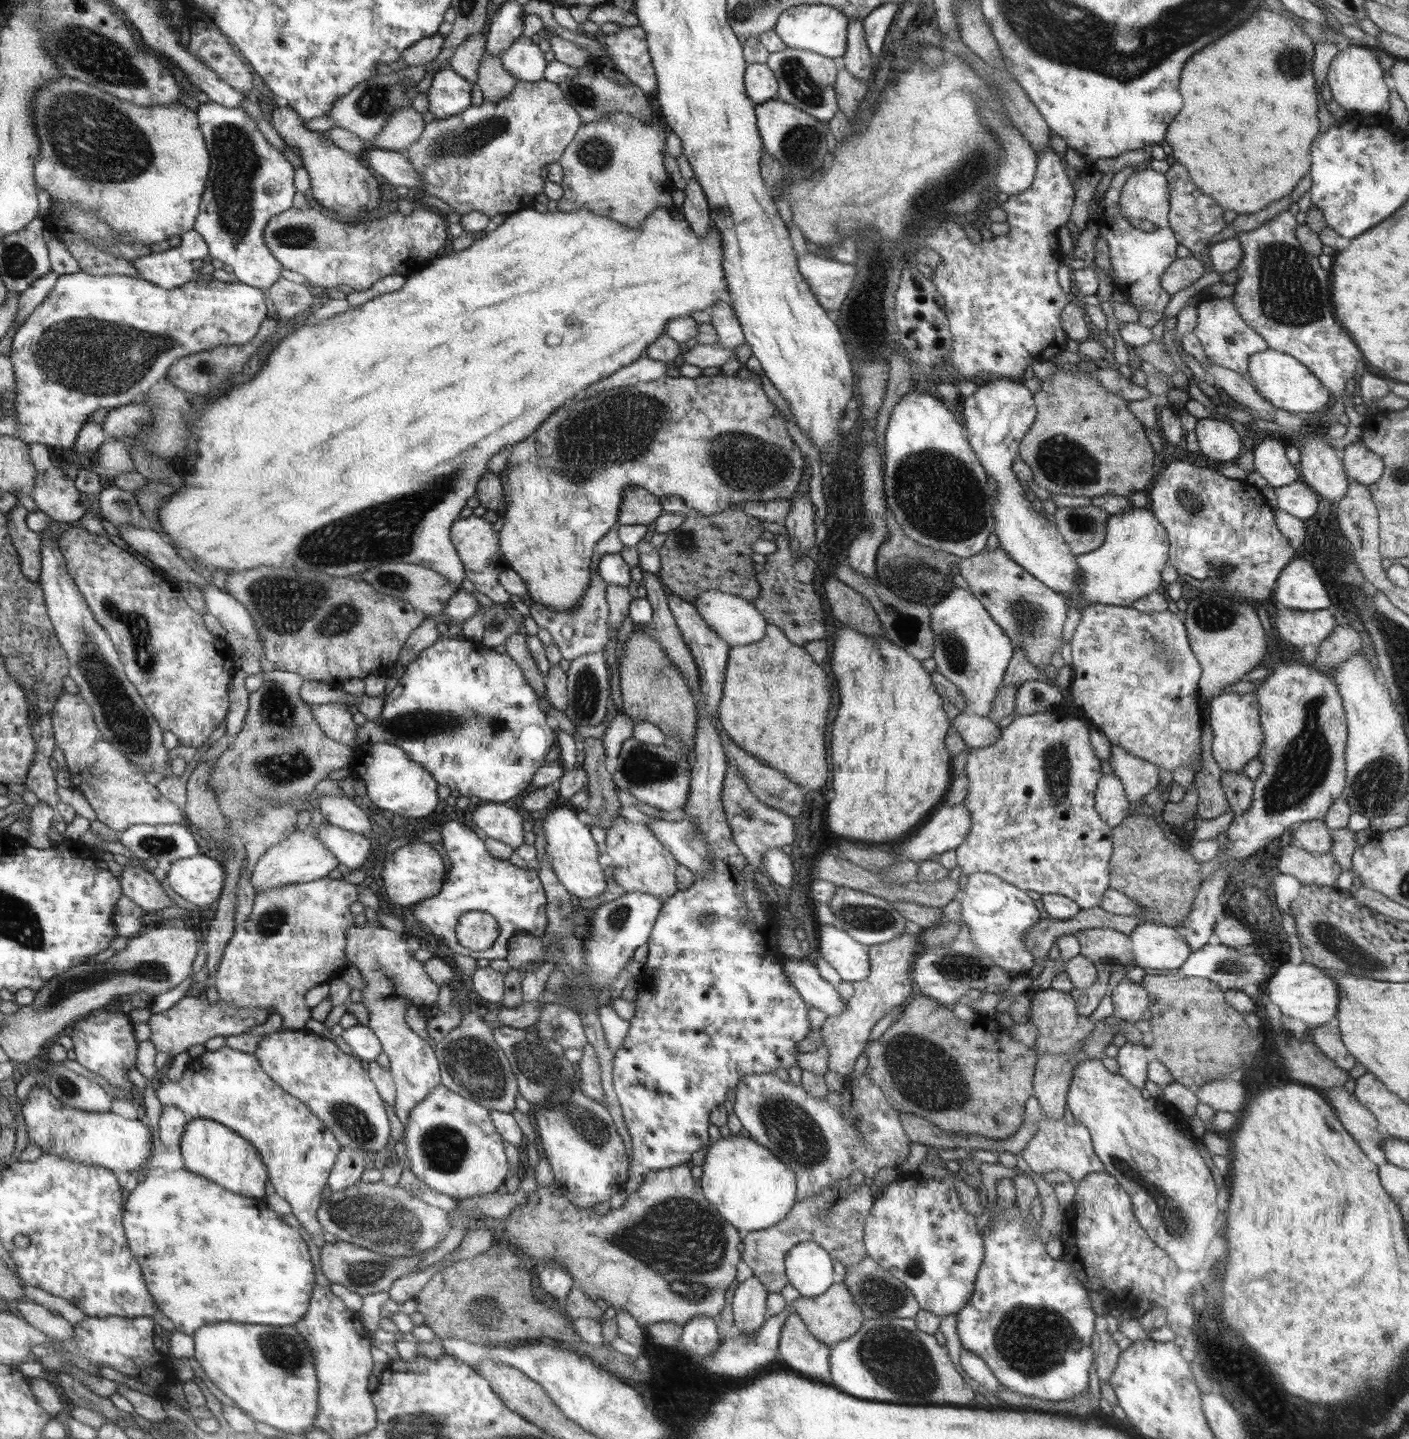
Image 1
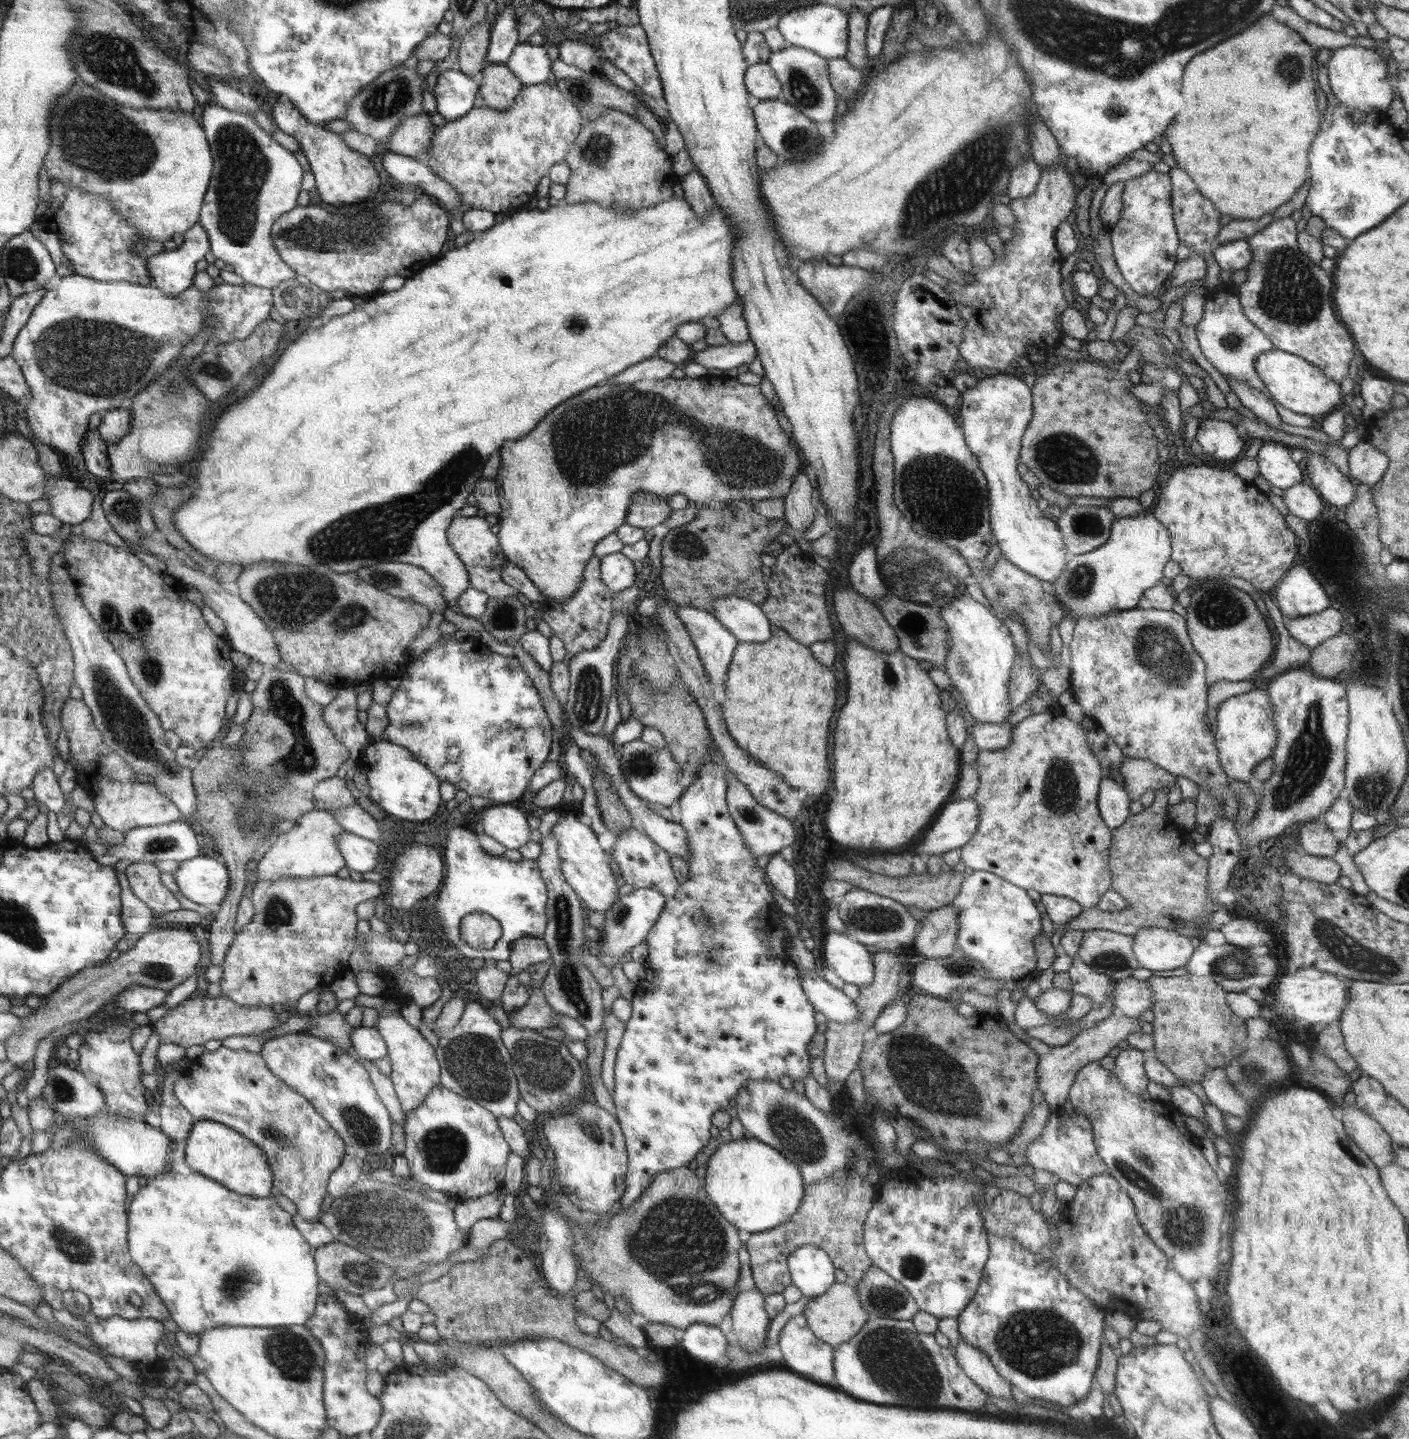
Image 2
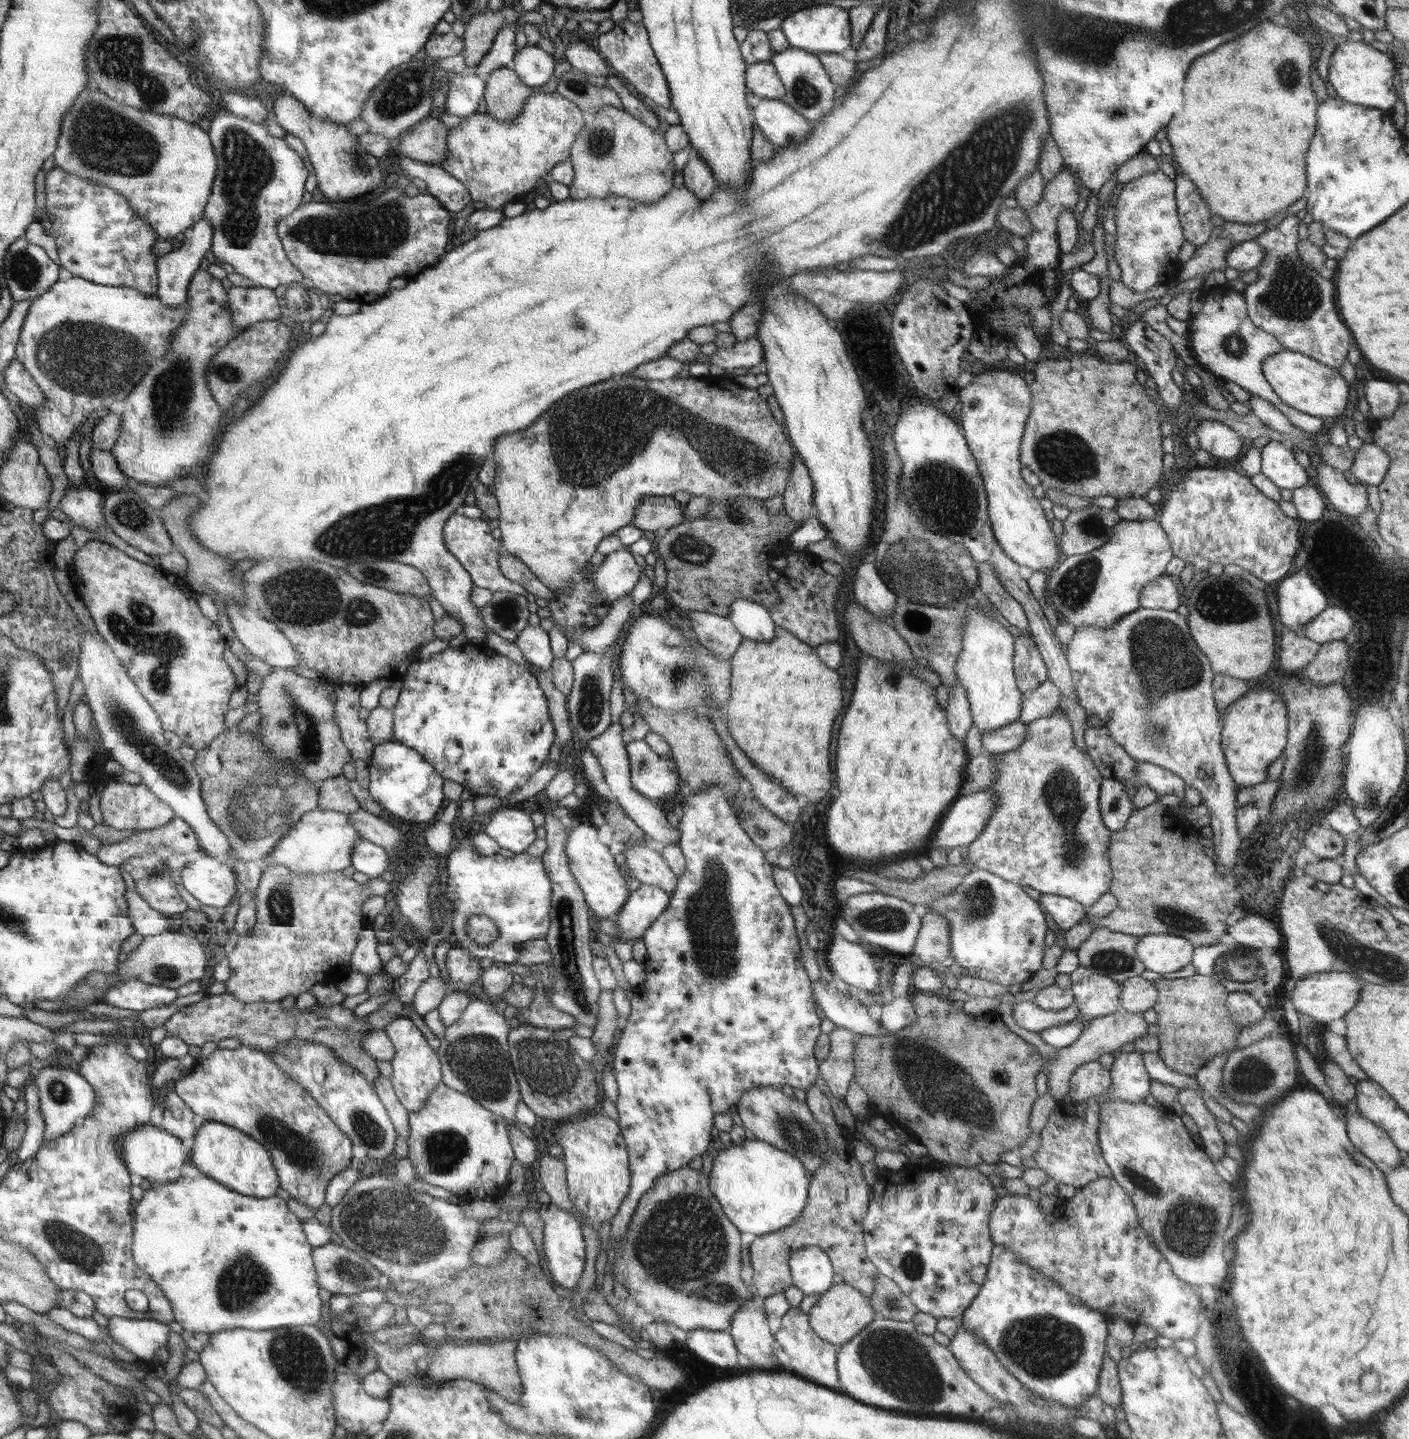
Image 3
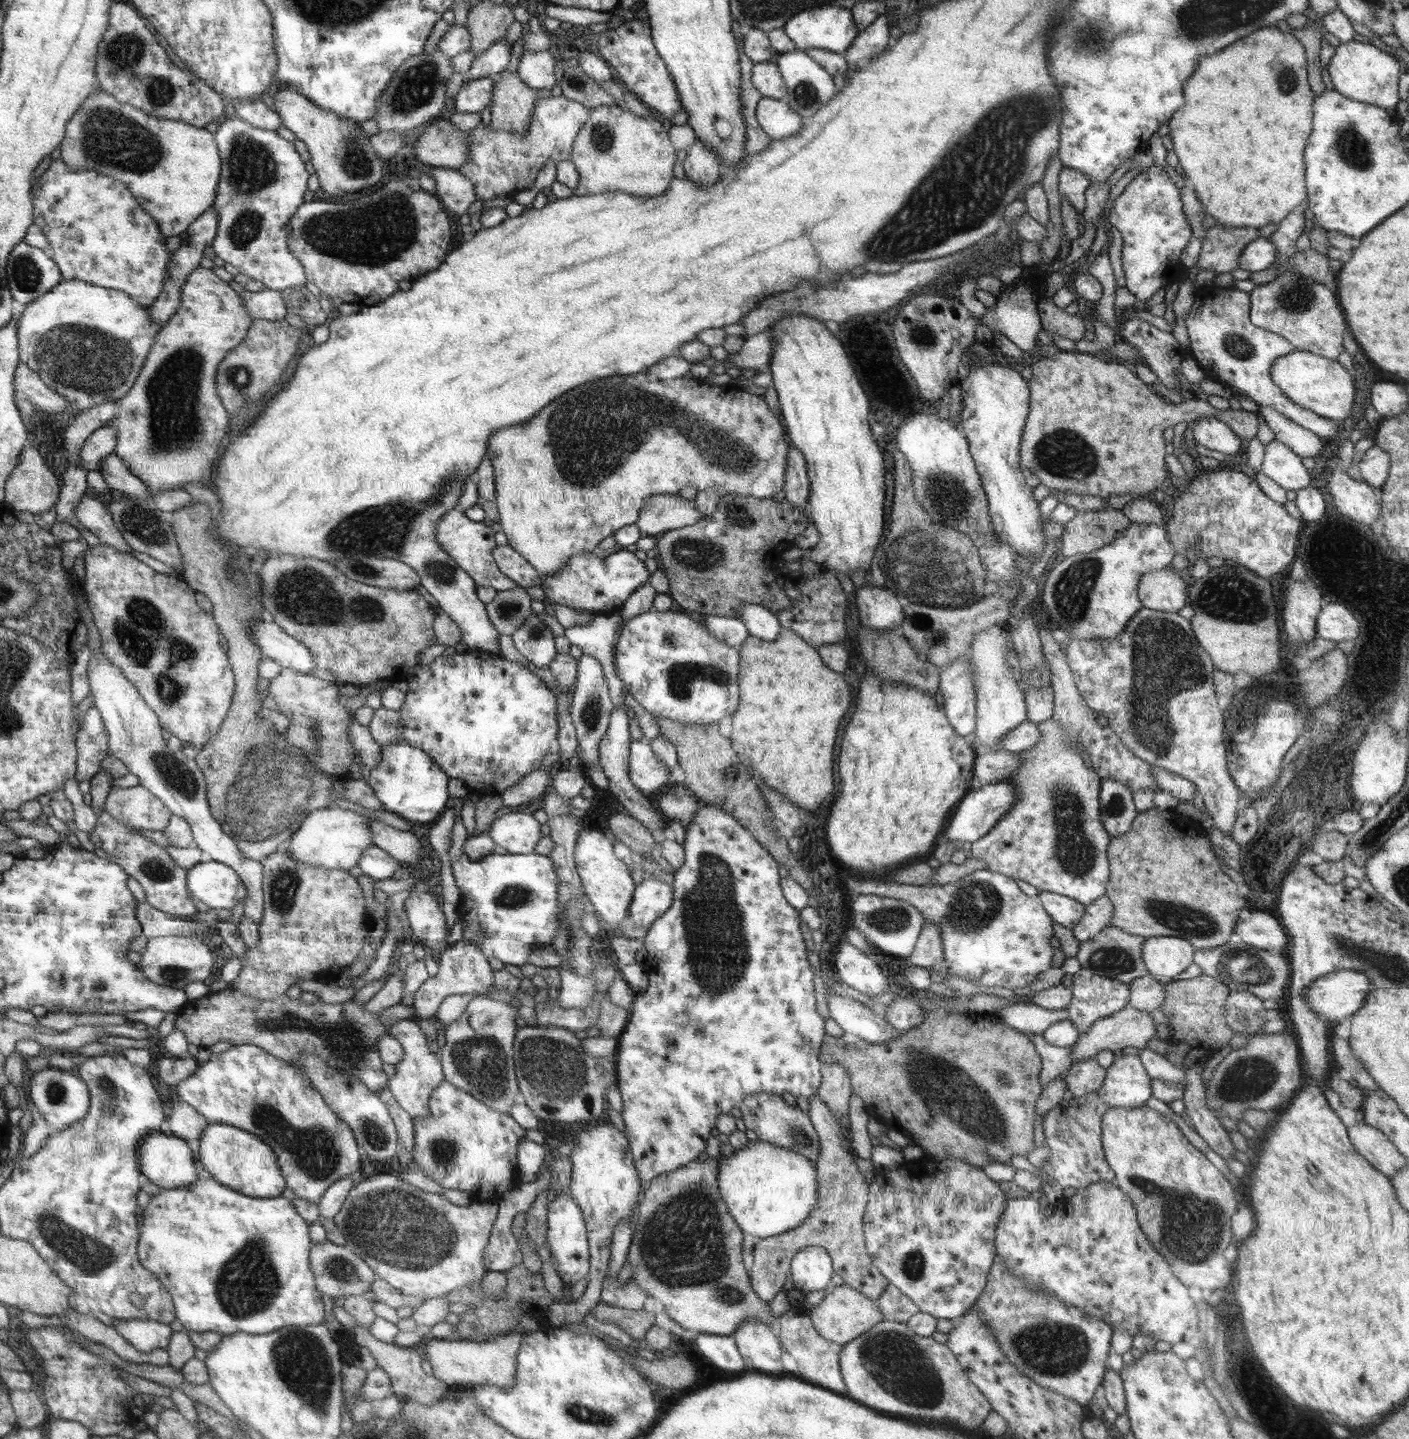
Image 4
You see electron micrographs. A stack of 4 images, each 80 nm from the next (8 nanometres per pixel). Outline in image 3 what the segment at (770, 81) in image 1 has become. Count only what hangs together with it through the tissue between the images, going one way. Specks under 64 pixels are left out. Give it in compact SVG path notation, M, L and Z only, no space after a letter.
M771 61L752 64L747 69L747 84L757 99L781 100L787 95L786 86L780 81Z

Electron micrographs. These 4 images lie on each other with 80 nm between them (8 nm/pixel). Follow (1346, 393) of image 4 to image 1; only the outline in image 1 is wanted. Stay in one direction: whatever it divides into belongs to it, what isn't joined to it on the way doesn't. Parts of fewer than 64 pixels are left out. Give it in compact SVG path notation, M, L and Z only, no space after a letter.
M1272 349L1249 356L1248 375L1256 392L1277 409L1288 412L1322 411L1330 400L1329 390L1293 356Z

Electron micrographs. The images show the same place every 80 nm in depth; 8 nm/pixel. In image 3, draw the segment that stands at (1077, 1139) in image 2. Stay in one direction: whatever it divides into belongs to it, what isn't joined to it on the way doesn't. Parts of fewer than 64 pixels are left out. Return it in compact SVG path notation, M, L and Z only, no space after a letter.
M1090 1098L1084 1103L1060 1103L1049 1116L1048 1126L1045 1126L1041 1131L1040 1148L1032 1156L1036 1166L1047 1172L1057 1183L1069 1184L1077 1189L1100 1177L1112 1177L1111 1168L1104 1161L1098 1143L1099 1124L1099 1101L1094 1098Z

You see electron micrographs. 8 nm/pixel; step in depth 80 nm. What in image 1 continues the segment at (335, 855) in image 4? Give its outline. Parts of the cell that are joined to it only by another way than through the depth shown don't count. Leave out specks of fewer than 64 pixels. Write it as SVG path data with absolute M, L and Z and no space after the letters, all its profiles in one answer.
M319 809L310 811L311 822L303 832L295 832L286 840L266 851L254 865L250 874L251 884L256 892L264 892L271 888L287 886L287 884L300 884L326 878L334 870L339 860L317 839L315 832L322 828L328 821Z

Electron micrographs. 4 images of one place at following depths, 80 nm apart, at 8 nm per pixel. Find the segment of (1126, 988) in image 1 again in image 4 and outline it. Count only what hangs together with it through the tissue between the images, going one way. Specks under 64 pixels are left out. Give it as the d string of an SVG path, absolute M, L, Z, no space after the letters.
M1150 974L1134 978L1127 985L1130 989L1128 1006L1136 1010L1150 1013L1155 1008L1159 1008L1166 996L1165 985L1156 981Z

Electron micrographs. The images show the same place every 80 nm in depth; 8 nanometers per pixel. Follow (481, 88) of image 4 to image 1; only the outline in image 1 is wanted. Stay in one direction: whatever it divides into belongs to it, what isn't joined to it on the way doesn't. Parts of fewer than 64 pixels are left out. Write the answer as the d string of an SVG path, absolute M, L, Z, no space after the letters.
M449 67L440 70L440 72L432 78L432 86L428 88L427 110L432 112L436 119L450 118L459 112L466 111L468 107L472 106L471 92L473 85L470 80L464 79L464 77Z

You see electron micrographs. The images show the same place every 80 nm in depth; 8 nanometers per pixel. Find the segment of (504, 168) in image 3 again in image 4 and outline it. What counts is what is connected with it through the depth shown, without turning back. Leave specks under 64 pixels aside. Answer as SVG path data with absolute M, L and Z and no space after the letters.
M550 96L539 100L534 110L535 119L524 136L495 130L484 123L478 124L470 133L467 161L455 169L472 181L479 201L494 200L504 195L514 197L533 186L537 172L549 160L555 163L570 160L575 141L587 123L590 112L591 109L567 97Z

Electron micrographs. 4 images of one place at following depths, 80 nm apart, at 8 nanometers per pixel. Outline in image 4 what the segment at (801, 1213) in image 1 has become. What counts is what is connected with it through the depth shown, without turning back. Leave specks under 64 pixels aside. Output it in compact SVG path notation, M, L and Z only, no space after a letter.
M818 1096L809 1101L808 1114L819 1136L820 1153L815 1166L818 1171L818 1207L804 1219L802 1224L782 1235L756 1240L752 1266L752 1288L764 1301L772 1302L791 1272L792 1257L803 1248L820 1247L830 1253L835 1260L835 1271L844 1279L844 1285L855 1288L869 1300L876 1302L889 1280L878 1270L868 1254L863 1231L863 1218L869 1195L869 1184L854 1162L851 1139L844 1134L830 1107Z

